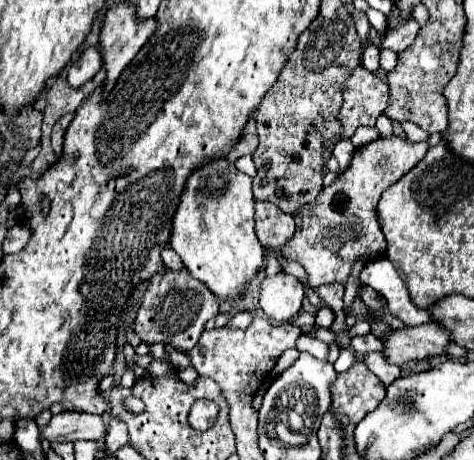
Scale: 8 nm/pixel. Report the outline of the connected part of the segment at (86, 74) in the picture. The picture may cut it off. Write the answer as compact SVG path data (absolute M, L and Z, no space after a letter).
M87 48L69 68L67 82L71 88L81 88L85 82L93 80L101 70L101 54L97 48Z

